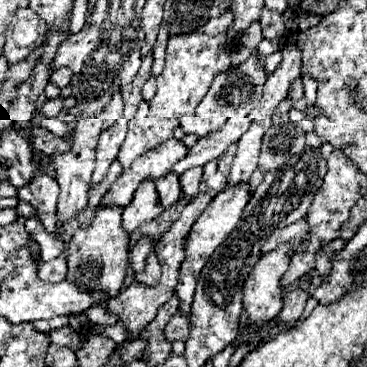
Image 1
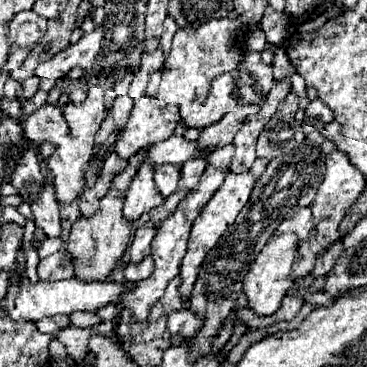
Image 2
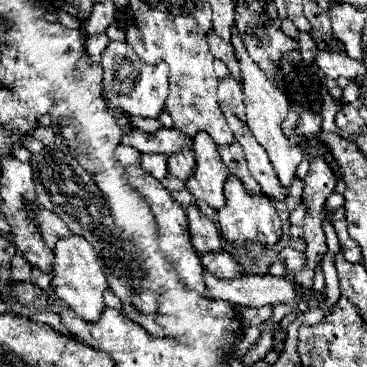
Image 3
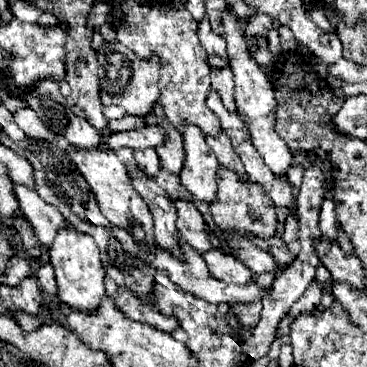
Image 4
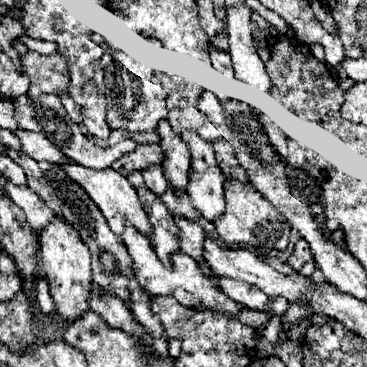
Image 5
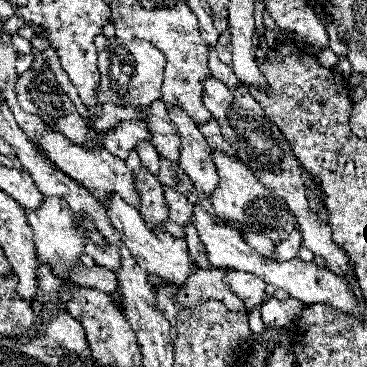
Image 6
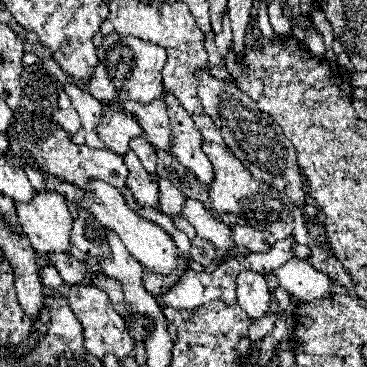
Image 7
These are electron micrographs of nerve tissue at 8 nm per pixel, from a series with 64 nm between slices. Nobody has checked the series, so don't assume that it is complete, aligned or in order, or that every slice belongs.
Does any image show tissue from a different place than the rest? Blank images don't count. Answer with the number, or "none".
none

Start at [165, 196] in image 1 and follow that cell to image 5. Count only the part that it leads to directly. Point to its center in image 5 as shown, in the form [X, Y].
[178, 168]

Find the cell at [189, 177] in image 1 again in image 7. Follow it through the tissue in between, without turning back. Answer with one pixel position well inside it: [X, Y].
[144, 150]

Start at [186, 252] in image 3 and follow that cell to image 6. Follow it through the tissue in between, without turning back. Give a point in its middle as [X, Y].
[155, 210]

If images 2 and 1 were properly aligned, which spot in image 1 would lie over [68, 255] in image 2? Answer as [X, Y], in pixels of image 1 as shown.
[71, 257]

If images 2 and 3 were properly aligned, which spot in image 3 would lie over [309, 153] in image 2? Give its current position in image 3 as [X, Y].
[48, 161]

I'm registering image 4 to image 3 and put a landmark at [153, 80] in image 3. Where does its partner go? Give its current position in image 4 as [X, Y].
[149, 80]

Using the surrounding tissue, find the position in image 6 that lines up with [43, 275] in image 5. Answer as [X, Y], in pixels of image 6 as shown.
[39, 259]

